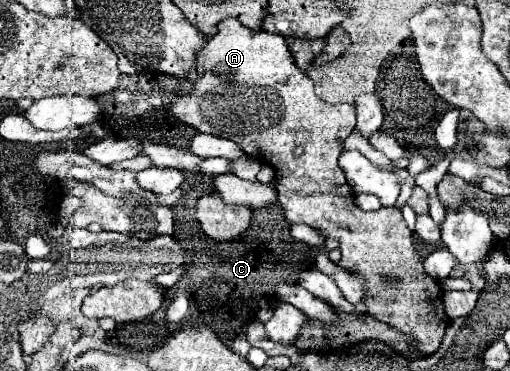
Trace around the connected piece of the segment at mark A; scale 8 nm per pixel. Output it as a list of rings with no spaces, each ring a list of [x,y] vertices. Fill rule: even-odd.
[[[232,17],[220,21],[218,33],[210,37],[200,49],[196,59],[196,73],[198,79],[194,83],[194,89],[186,95],[178,95],[172,101],[172,115],[176,115],[176,119],[180,119],[182,123],[192,125],[200,133],[212,133],[216,137],[232,139],[246,155],[258,153],[260,161],[272,163],[278,181],[278,203],[284,207],[286,219],[290,223],[312,225],[326,235],[338,237],[342,259],[336,265],[362,277],[366,287],[366,293],[362,297],[366,313],[400,331],[406,341],[418,351],[418,355],[432,355],[440,347],[444,331],[448,327],[440,283],[424,271],[422,259],[412,243],[412,231],[408,229],[400,209],[380,207],[378,211],[366,213],[356,207],[354,191],[352,187],[348,187],[344,171],[338,165],[342,141],[356,125],[354,105],[328,105],[318,99],[312,89],[312,79],[294,65],[284,37],[266,31],[252,31]],[[296,147],[304,147],[304,153],[300,157],[294,155]],[[384,279],[388,279],[390,285],[386,285]]]

